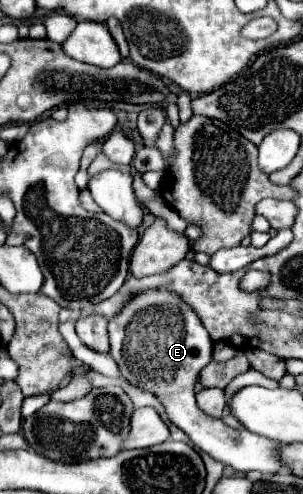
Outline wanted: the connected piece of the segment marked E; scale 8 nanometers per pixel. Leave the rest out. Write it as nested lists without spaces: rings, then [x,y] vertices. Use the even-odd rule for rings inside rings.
[[[165,288],[137,294],[117,318],[109,320],[111,356],[117,362],[121,376],[159,398],[167,418],[181,428],[191,442],[211,458],[231,466],[233,470],[247,472],[279,472],[283,466],[277,460],[277,442],[257,436],[247,430],[233,430],[221,420],[205,416],[195,404],[195,384],[199,372],[211,362],[213,342],[197,320],[197,314]]]

